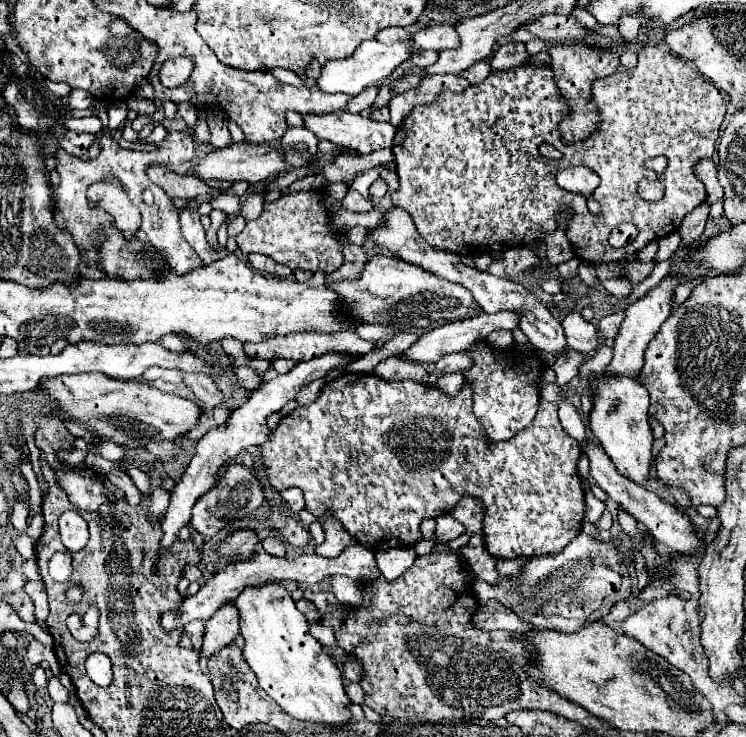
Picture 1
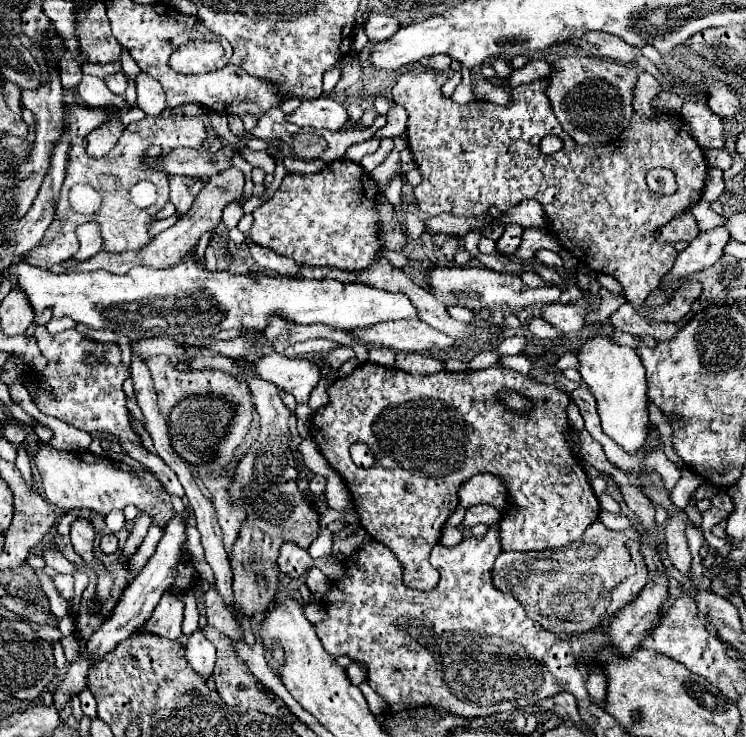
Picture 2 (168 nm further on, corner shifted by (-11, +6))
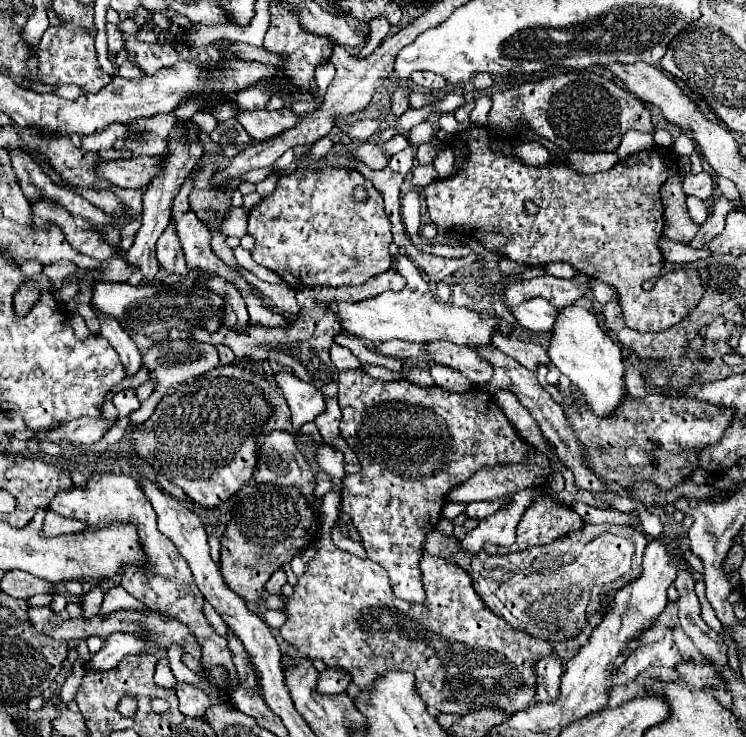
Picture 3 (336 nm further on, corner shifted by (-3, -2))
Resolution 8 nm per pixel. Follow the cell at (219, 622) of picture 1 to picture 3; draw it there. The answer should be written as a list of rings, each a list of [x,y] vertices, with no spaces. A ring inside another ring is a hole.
[[[246,484],[232,498],[232,520],[220,540],[220,570],[228,588],[242,596],[246,604],[264,602],[264,584],[296,552],[318,538],[318,516],[296,486]]]

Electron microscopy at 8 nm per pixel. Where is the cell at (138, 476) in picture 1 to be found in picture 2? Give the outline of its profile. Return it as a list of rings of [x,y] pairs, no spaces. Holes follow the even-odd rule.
[[[142,515],[136,519],[127,542],[124,544],[124,548],[122,548],[122,558],[124,558],[124,560],[130,560],[130,556],[136,552],[151,525],[152,518],[148,515]]]

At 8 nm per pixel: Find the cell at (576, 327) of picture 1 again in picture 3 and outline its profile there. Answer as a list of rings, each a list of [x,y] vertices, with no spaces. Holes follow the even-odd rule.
[[[532,298],[510,312],[520,326],[532,330],[534,334],[550,334],[558,316],[558,310],[542,298]]]

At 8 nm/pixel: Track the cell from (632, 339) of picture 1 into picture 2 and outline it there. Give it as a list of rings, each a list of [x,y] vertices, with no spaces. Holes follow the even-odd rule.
[[[724,226],[700,232],[690,242],[690,246],[678,254],[672,272],[668,272],[662,282],[668,286],[672,280],[690,276],[694,272],[700,272],[700,270],[712,266],[722,256],[722,250],[724,250],[728,240],[730,240],[730,236],[728,236],[728,230]]]

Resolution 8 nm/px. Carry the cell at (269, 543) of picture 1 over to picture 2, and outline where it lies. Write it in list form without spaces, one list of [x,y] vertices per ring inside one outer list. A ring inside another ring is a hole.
[[[286,544],[284,548],[280,548],[280,556],[278,556],[278,566],[280,572],[290,576],[290,578],[300,578],[308,568],[314,566],[314,560],[310,558],[310,554],[302,548],[298,548],[296,544]]]

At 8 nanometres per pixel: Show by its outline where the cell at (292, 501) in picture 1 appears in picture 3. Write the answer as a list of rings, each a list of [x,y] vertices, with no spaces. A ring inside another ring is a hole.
[[[316,470],[316,496],[322,498],[330,488],[332,488],[330,478],[322,470]]]

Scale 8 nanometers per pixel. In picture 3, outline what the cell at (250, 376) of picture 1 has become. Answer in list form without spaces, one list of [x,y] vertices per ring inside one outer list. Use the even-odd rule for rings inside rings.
[[[276,372],[276,384],[282,388],[290,406],[294,430],[306,422],[314,422],[314,418],[324,410],[324,396],[312,388],[312,384],[292,376],[290,372]]]

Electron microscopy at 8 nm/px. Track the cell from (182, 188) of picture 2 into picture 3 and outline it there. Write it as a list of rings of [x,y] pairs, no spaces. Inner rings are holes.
[[[170,222],[168,228],[164,230],[164,234],[160,236],[160,240],[156,244],[156,256],[158,256],[158,262],[162,268],[166,268],[170,272],[180,272],[182,276],[188,274],[180,242],[176,240],[176,224]]]

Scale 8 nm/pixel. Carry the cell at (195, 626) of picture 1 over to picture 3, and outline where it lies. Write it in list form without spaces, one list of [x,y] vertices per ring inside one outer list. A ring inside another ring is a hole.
[[[176,682],[176,694],[180,700],[180,710],[186,716],[204,716],[204,712],[212,708],[212,704],[228,702],[226,694],[206,694],[190,682]]]

